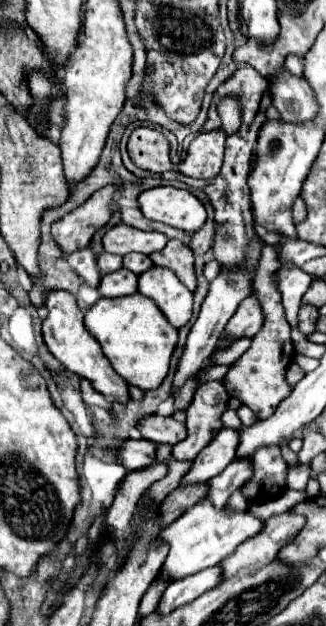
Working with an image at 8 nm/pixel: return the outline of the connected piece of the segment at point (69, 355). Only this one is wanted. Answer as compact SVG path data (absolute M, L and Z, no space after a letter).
M52 292L52 294L48 294L46 306L48 306L50 314L42 324L42 334L44 334L44 342L46 342L48 350L64 364L66 370L70 370L72 374L76 374L80 378L90 380L96 392L100 392L106 398L112 398L114 402L126 404L130 400L128 382L122 380L110 368L110 362L102 354L102 348L100 348L98 340L84 326L84 316L82 316L74 296L70 296L70 292Z

